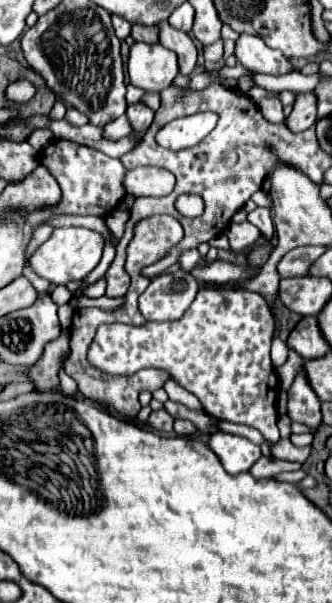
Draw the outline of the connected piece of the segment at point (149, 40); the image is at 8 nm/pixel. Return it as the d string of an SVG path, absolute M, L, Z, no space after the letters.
M132 26L132 38L144 44L158 44L158 26Z

